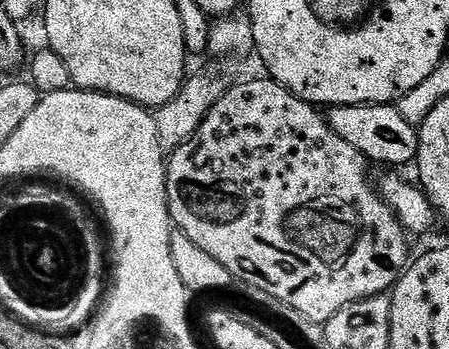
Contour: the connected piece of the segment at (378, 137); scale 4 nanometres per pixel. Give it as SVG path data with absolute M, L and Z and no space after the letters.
M362 105L360 107L328 108L327 118L331 129L348 141L354 149L359 149L370 164L386 163L389 169L401 169L404 163L412 164L417 158L418 128L413 127L397 112L393 105Z

